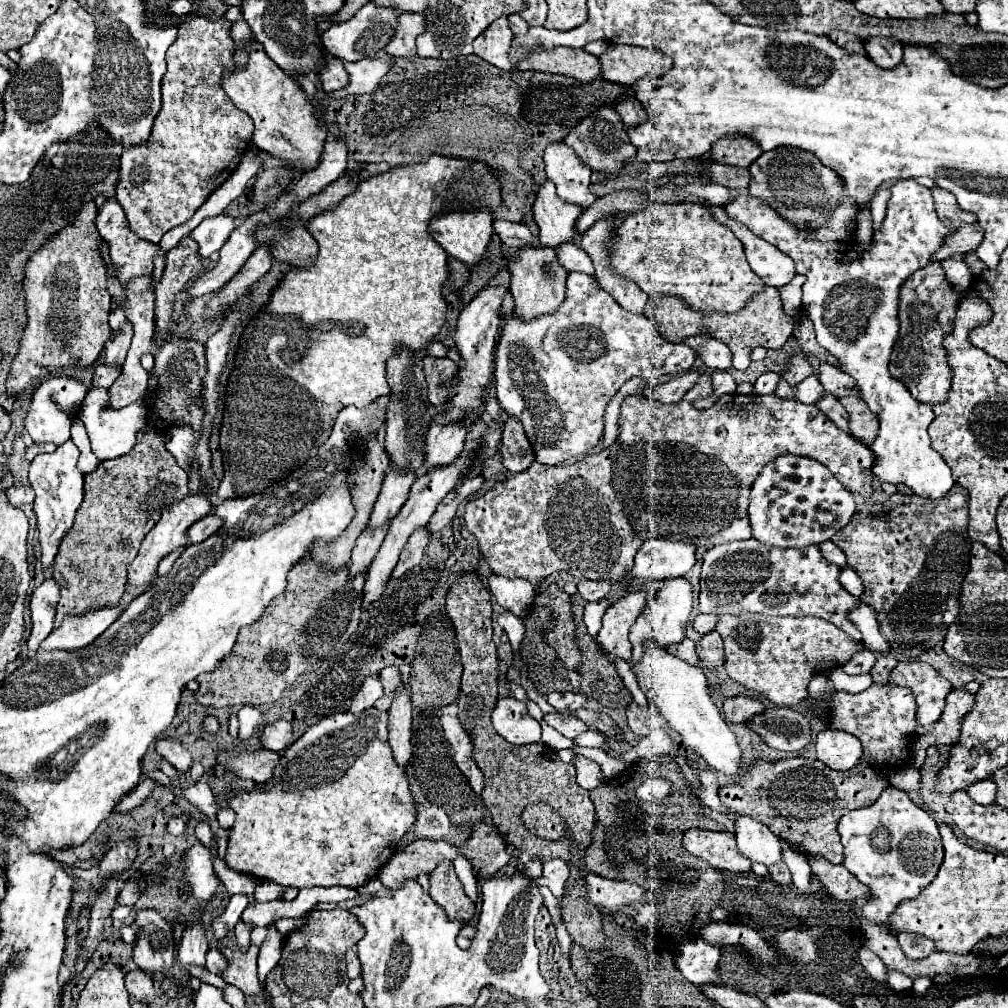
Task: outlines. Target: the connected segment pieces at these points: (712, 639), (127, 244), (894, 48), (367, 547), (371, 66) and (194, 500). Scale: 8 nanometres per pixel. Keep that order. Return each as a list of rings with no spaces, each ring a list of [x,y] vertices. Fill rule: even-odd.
[[[716,630],[704,634],[700,638],[700,642],[696,644],[696,654],[700,658],[698,668],[702,668],[704,672],[712,672],[716,674],[718,666],[724,664],[724,648],[722,648],[722,638]]]
[[[108,198],[100,208],[98,208],[98,214],[96,214],[96,230],[100,232],[100,236],[108,242],[110,246],[110,256],[112,256],[112,262],[114,266],[118,268],[118,280],[122,284],[128,284],[132,282],[134,278],[138,276],[144,276],[144,274],[150,274],[154,264],[154,256],[158,252],[160,246],[152,246],[150,242],[144,242],[140,238],[136,238],[132,234],[132,230],[128,230],[128,224],[124,222],[124,212],[120,210],[120,204],[116,202],[116,198]]]
[[[872,36],[864,40],[864,50],[882,68],[892,68],[902,62],[902,46],[896,38]]]
[[[388,524],[376,526],[376,528],[366,526],[366,530],[360,534],[360,538],[356,540],[356,546],[352,550],[352,558],[350,558],[352,574],[360,574],[362,570],[368,568],[368,564],[376,556],[376,550],[382,546],[386,532],[388,532]]]
[[[384,54],[384,56],[374,58],[374,60],[364,58],[360,62],[344,64],[350,82],[348,82],[348,86],[332,92],[330,98],[344,98],[344,96],[356,96],[356,94],[372,92],[376,88],[376,84],[380,82],[380,78],[384,74],[388,74],[390,62],[392,62],[392,58],[388,54]]]
[[[198,492],[198,494],[188,494],[186,498],[182,498],[180,502],[168,506],[158,524],[148,532],[148,536],[144,538],[142,546],[140,546],[140,552],[138,552],[138,558],[132,562],[132,566],[128,566],[128,590],[138,590],[138,592],[144,592],[146,586],[150,586],[154,582],[154,576],[156,576],[156,566],[158,562],[172,550],[176,548],[184,548],[188,544],[188,526],[192,526],[194,522],[198,522],[200,518],[208,516],[212,512],[212,504],[208,500],[208,494],[206,492]]]

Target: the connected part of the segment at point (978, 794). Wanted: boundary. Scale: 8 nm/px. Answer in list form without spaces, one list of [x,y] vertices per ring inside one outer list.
[[[980,780],[966,788],[968,796],[978,804],[992,804],[996,798],[996,784],[992,780]]]

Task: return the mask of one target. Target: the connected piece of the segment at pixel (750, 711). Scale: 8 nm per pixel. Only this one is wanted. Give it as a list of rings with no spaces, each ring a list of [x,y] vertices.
[[[736,694],[736,696],[726,698],[724,708],[722,708],[726,720],[734,722],[734,724],[744,724],[748,718],[756,716],[762,710],[764,710],[762,700],[748,696],[748,694]]]

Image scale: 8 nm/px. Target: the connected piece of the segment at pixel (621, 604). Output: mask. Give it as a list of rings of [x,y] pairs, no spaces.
[[[654,590],[630,592],[608,606],[608,610],[602,616],[602,628],[596,636],[602,654],[630,662],[632,644],[628,640],[628,632],[632,622],[636,622],[640,610],[644,608],[644,602],[648,602],[652,594]]]

